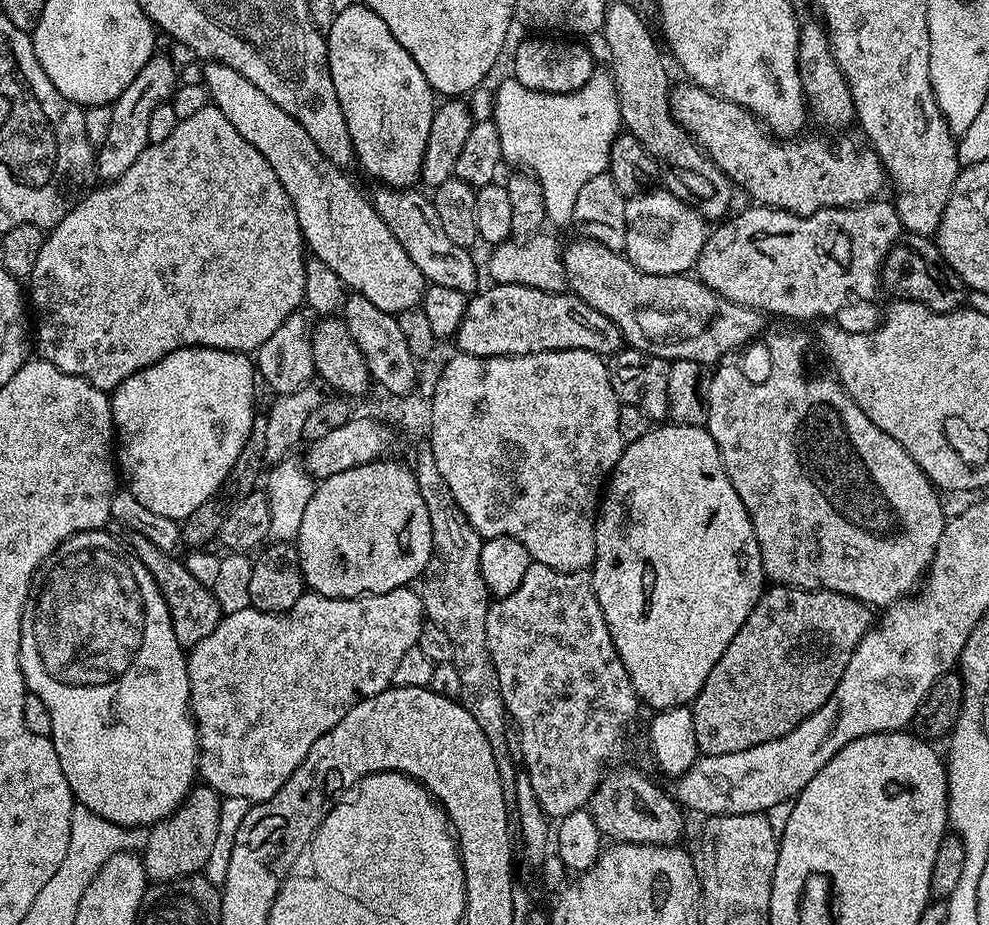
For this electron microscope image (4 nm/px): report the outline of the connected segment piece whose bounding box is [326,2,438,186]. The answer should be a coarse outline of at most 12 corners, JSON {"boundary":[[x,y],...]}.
{"boundary":[[362,2],[326,34],[355,159],[426,144],[437,101]]}

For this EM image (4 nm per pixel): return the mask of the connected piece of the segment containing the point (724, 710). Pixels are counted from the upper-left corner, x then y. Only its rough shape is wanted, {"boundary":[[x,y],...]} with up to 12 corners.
{"boundary":[[769,587],[690,705],[706,756],[790,734],[873,609]]}

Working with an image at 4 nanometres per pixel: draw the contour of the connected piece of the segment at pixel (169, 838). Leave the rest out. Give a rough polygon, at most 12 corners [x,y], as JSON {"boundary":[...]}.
{"boundary":[[197,785],[149,829],[147,879],[203,871],[221,829],[221,799]]}

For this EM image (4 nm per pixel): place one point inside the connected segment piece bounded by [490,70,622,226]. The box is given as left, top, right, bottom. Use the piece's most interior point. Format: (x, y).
(563, 139)

